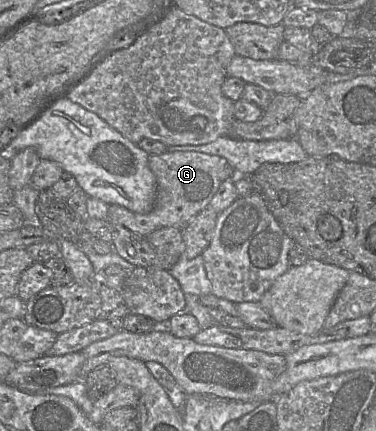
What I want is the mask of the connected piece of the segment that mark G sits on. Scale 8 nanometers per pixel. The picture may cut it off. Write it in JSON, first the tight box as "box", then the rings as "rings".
{"box":[108,152,239,237],"rings":[[[201,152],[149,155],[148,164],[157,179],[157,194],[152,210],[139,214],[117,204],[108,207],[111,223],[119,224],[143,237],[159,228],[183,228],[209,205],[222,182],[239,176],[225,158]]]}

